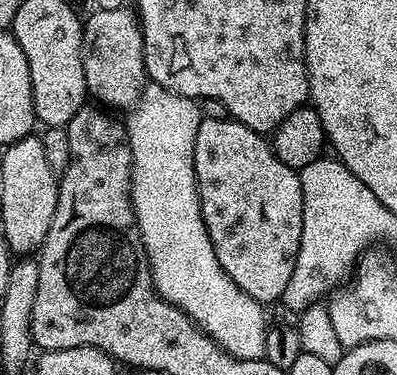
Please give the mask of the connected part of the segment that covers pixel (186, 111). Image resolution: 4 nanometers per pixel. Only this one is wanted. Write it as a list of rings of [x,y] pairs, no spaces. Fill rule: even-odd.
[[[150,82],[128,115],[124,123],[134,163],[130,168],[130,201],[146,247],[154,289],[172,306],[188,313],[234,359],[263,359],[267,309],[224,274],[200,210],[194,169],[196,130],[200,130],[204,118],[199,101],[177,96]]]

